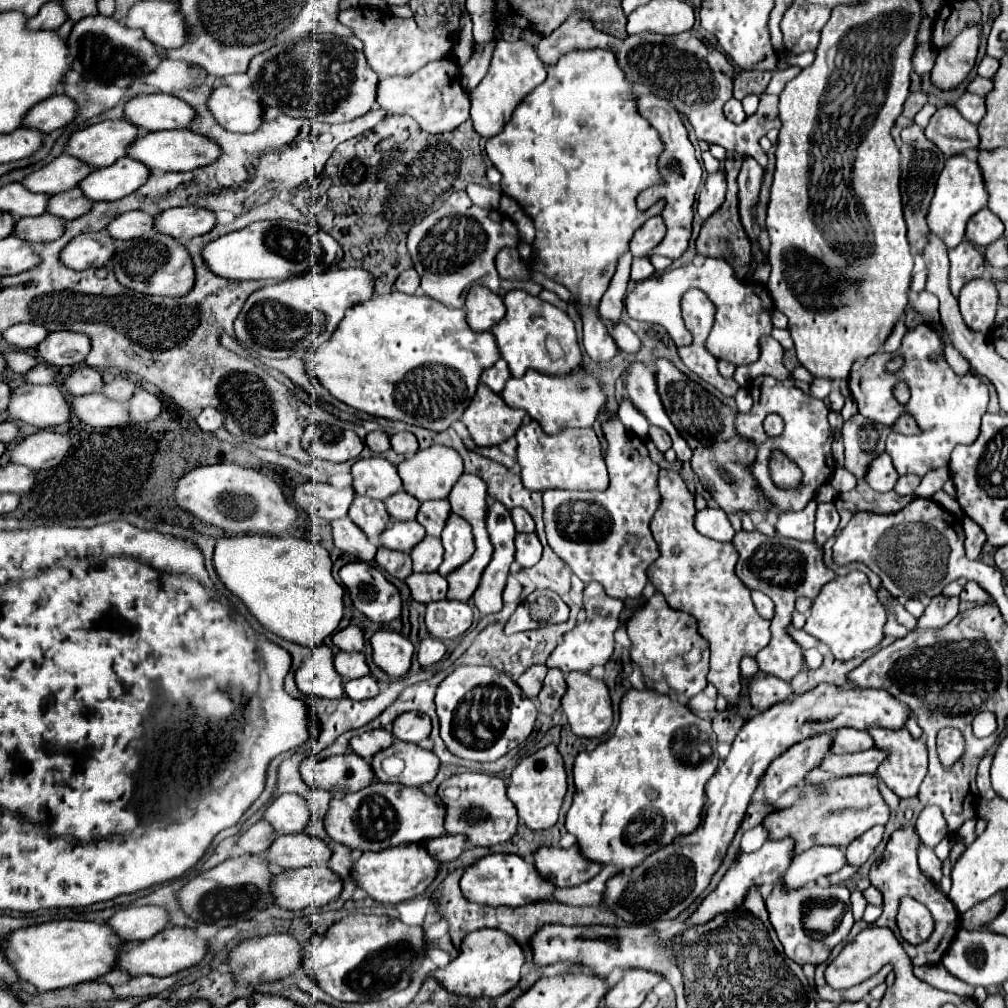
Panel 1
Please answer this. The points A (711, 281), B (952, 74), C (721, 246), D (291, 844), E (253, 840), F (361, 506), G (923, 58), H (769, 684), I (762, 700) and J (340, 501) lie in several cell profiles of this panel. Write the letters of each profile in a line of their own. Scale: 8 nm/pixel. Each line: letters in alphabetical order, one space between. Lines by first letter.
A
B
C
D
E
F
G
H I
J

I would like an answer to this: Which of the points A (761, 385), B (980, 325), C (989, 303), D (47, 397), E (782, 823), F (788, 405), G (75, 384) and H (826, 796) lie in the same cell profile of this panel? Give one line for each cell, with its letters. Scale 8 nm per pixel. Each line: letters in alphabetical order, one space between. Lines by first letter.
A F
B C
D
E H
G

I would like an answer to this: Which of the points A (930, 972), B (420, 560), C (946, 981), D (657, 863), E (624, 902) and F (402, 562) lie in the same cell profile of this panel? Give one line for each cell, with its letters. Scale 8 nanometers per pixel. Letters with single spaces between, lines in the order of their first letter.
A C
B
D E
F

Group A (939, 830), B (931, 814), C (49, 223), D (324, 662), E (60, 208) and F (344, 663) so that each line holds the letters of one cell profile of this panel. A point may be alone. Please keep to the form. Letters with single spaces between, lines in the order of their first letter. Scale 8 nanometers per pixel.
A B
C
D
E
F

